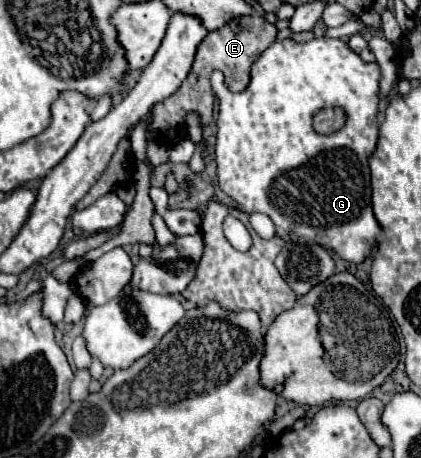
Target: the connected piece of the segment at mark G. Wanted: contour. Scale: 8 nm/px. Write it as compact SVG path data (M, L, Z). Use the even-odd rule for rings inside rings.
M291 37L283 41L275 41L271 47L267 47L259 59L251 65L251 83L247 85L245 91L233 93L225 87L225 77L221 71L215 70L211 73L211 87L218 101L217 117L217 145L215 145L215 163L217 163L217 179L219 187L223 193L227 193L231 199L239 203L239 209L253 213L265 213L273 219L277 229L283 231L293 231L301 235L305 241L315 241L317 245L323 245L331 251L335 251L341 259L351 261L351 263L361 263L365 257L371 253L377 233L381 231L373 209L371 209L371 183L369 183L369 157L377 145L377 133L379 133L379 123L377 123L377 103L379 103L379 79L381 79L381 69L377 63L365 63L343 39L331 39L331 37L315 37L313 41L307 43L297 43ZM325 107L341 107L347 115L345 125L331 133L331 135L319 135L313 129L313 115L319 109Z

